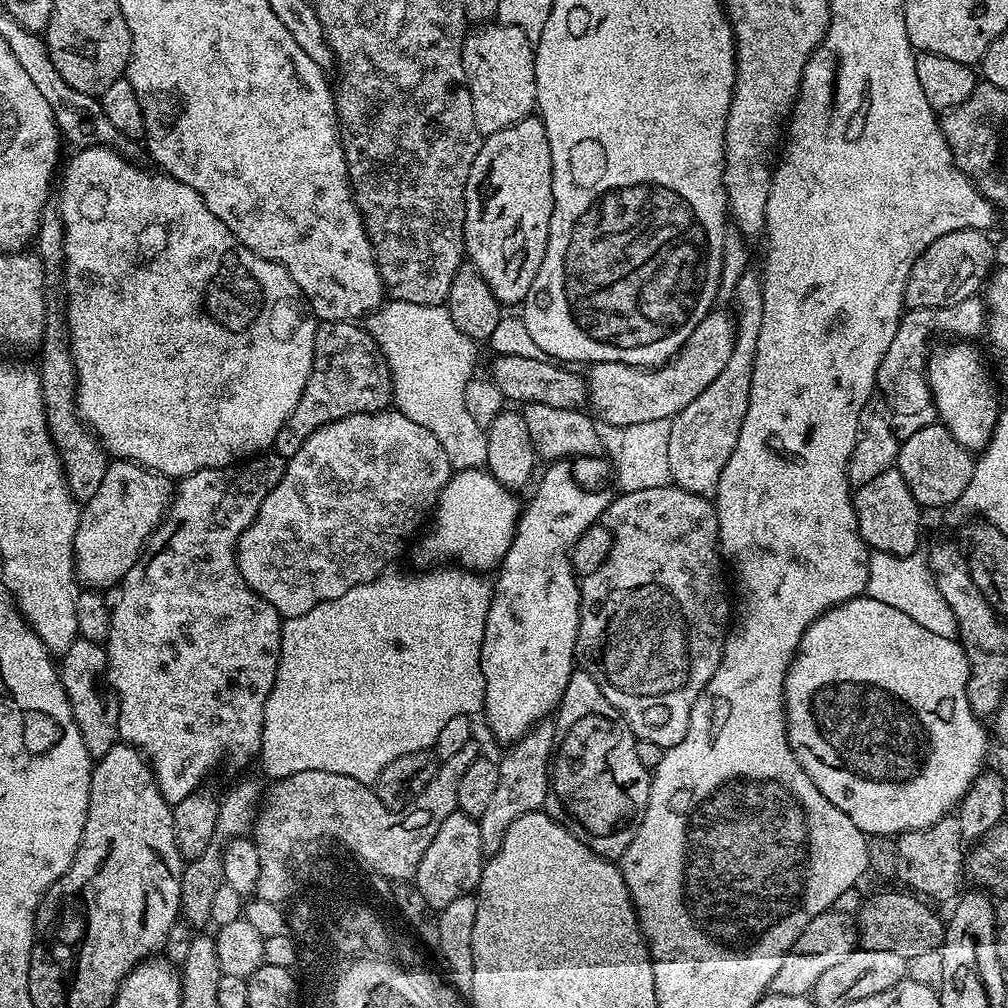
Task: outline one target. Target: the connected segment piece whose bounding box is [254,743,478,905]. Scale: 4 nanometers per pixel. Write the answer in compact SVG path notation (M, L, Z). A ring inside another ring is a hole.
M475 743L462 746L458 754L450 754L450 758L442 761L438 768L438 785L440 784L440 812L436 808L416 808L397 810L388 808L376 797L369 785L358 782L354 778L346 778L346 774L334 774L330 770L302 770L291 772L288 776L279 777L272 789L267 789L262 800L262 811L257 815L254 825L254 843L258 850L260 869L255 895L266 902L283 905L284 899L292 892L292 880L288 877L288 855L296 848L296 843L307 845L307 840L320 840L329 836L332 840L341 840L366 867L377 872L377 877L390 882L408 882L418 870L418 862L422 862L422 854L426 854L430 842L434 842L434 834L438 834L438 826L452 812L457 811L458 782L462 782L462 774L466 774L470 762L478 755Z

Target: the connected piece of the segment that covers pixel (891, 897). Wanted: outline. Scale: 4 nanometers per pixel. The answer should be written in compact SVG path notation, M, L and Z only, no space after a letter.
M908 890L880 892L860 908L858 915L858 944L870 950L891 950L893 954L913 956L925 950L939 949L946 927L945 921L935 912L931 903Z

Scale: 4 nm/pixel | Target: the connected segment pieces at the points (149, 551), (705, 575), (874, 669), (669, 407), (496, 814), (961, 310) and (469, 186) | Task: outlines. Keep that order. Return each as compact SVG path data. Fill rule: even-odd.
M264 454L259 458L249 458L243 462L233 463L227 468L203 468L183 477L175 485L174 495L164 519L160 521L160 525L148 539L140 560L120 581L118 585L119 592L121 591L120 597L117 598L116 604L114 600L111 605L112 621L106 645L108 649L106 680L120 709L117 734L123 743L130 744L144 753L144 757L152 765L152 773L158 790L173 806L182 802L182 798L186 798L191 792L197 791L203 785L200 783L207 778L208 772L214 771L227 756L234 767L244 768L251 760L253 763L257 759L260 750L266 698L270 698L270 690L276 681L276 671L280 661L282 617L277 608L270 606L270 602L266 602L266 598L250 590L250 586L242 578L240 568L236 565L236 543L240 541L240 535L254 522L262 502L268 497L268 492L278 486L284 473L285 463L285 457Z
M671 482L666 486L654 486L654 490L620 492L617 497L617 500L615 497L609 503L602 517L604 527L608 528L612 535L610 554L606 562L602 562L598 570L594 570L594 574L580 580L580 621L576 659L579 667L588 672L590 678L594 678L594 682L598 682L598 690L602 690L602 694L606 694L609 702L624 715L637 740L654 742L663 748L673 748L678 742L682 742L682 738L686 738L690 726L690 710L694 710L698 694L702 694L706 682L710 682L710 678L714 678L714 670L718 670L724 653L724 641L728 639L730 631L730 617L734 612L733 605L728 605L728 584L724 581L726 564L720 551L718 514L715 503L709 497L687 492Z
M868 595L856 596L841 604L835 604L818 617L804 631L800 647L788 667L784 683L784 717L788 723L788 745L794 750L794 758L806 770L806 778L822 790L858 830L871 838L873 836L897 837L902 832L913 832L930 828L937 824L943 816L949 815L959 805L960 799L970 790L985 767L984 755L988 752L988 736L984 733L981 717L970 710L970 702L966 698L966 690L970 679L968 672L968 656L963 643L956 638L942 638L942 634L933 634L926 626L918 626L914 618L902 614L902 610L894 610L894 606L886 606L886 602L878 602Z
M713 310L702 318L702 322L698 322L698 326L694 326L694 334L690 334L684 347L665 364L650 368L637 368L635 364L622 362L588 364L587 407L597 421L605 420L615 430L638 426L638 422L671 420L686 410L686 406L690 406L690 402L694 402L694 398L698 398L698 394L702 394L702 390L706 390L706 386L710 386L718 374L722 374L730 358L730 350L734 350L735 341L733 317L729 313L727 316L724 312Z
M541 722L507 749L508 756L499 757L498 787L486 806L486 814L478 817L485 853L491 854L499 850L502 838L506 838L506 830L510 830L510 826L514 826L522 814L538 812L545 807L548 798L548 770L555 742L555 723Z
M974 295L949 308L908 308L901 315L898 334L894 334L894 342L890 342L874 381L879 395L888 404L892 428L899 441L910 438L910 434L922 430L922 426L937 423L936 403L932 401L928 385L928 340L934 339L940 331L944 331L948 338L963 338L968 342L975 341L975 336L983 337L986 332L986 305L983 299Z
M533 114L514 122L514 126L506 126L506 130L498 130L494 134L483 137L478 158L474 158L474 166L470 166L470 178L466 178L466 198L464 199L466 214L464 215L464 250L467 259L486 278L486 286L499 300L501 305L523 305L530 294L530 286L534 286L534 278L538 274L538 266L542 266L542 258L546 258L546 242L550 234L550 214L554 210L554 190L552 189L552 163L550 162L550 142L546 138L546 126L540 121L539 115Z

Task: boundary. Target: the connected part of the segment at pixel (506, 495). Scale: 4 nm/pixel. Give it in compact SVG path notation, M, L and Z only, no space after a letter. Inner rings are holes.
M484 468L453 471L440 491L430 520L432 536L424 540L425 558L434 560L430 562L451 562L477 574L487 573L487 568L495 569L516 536L516 522L522 511L516 496L515 491L503 488Z

